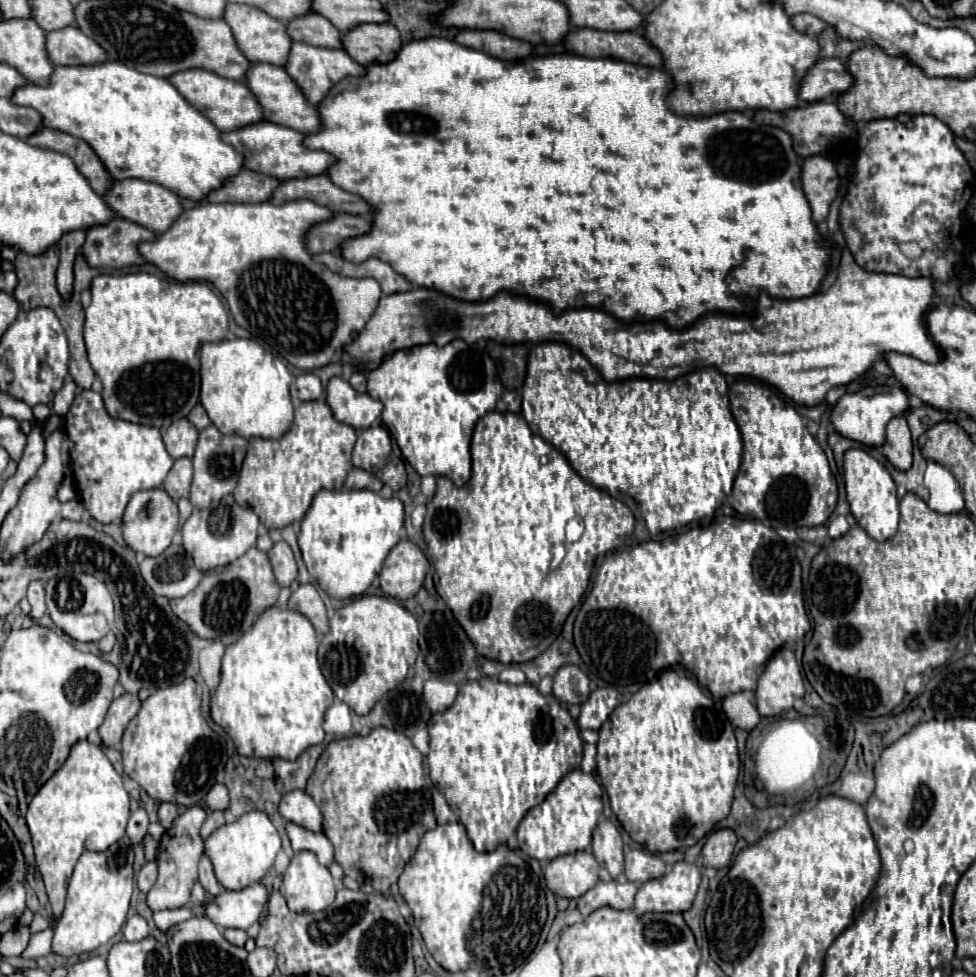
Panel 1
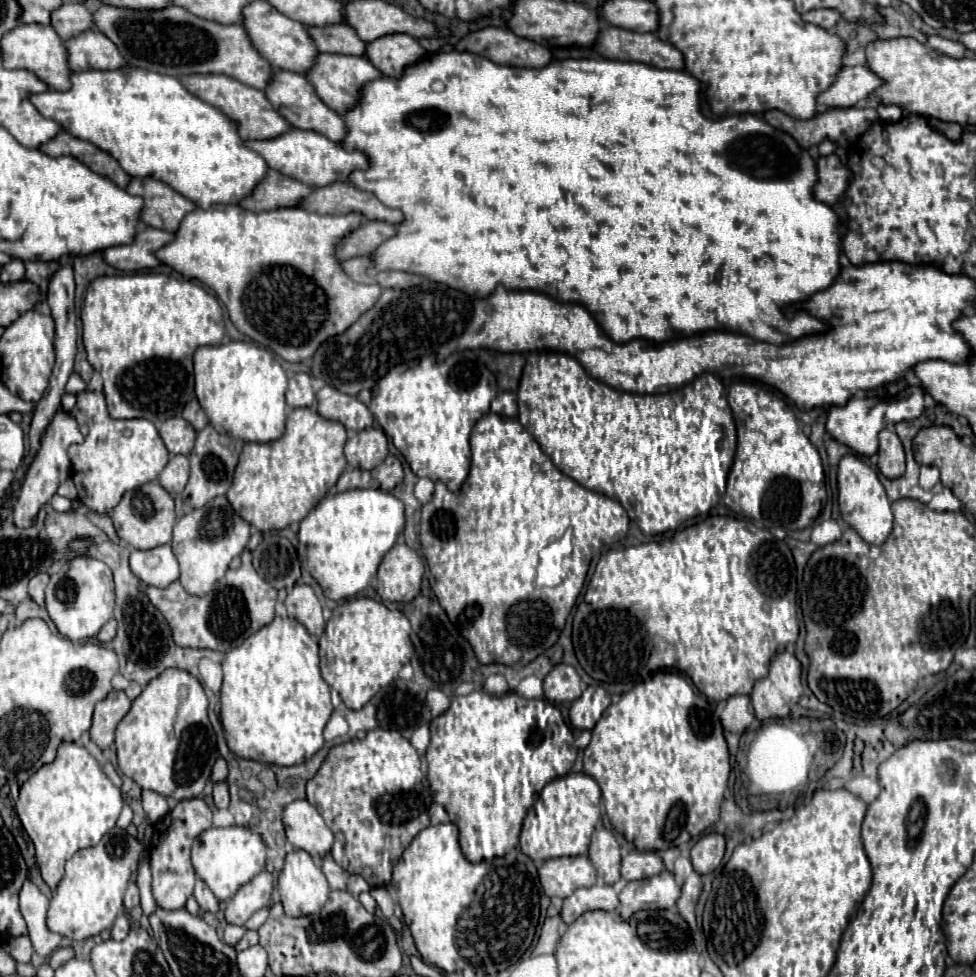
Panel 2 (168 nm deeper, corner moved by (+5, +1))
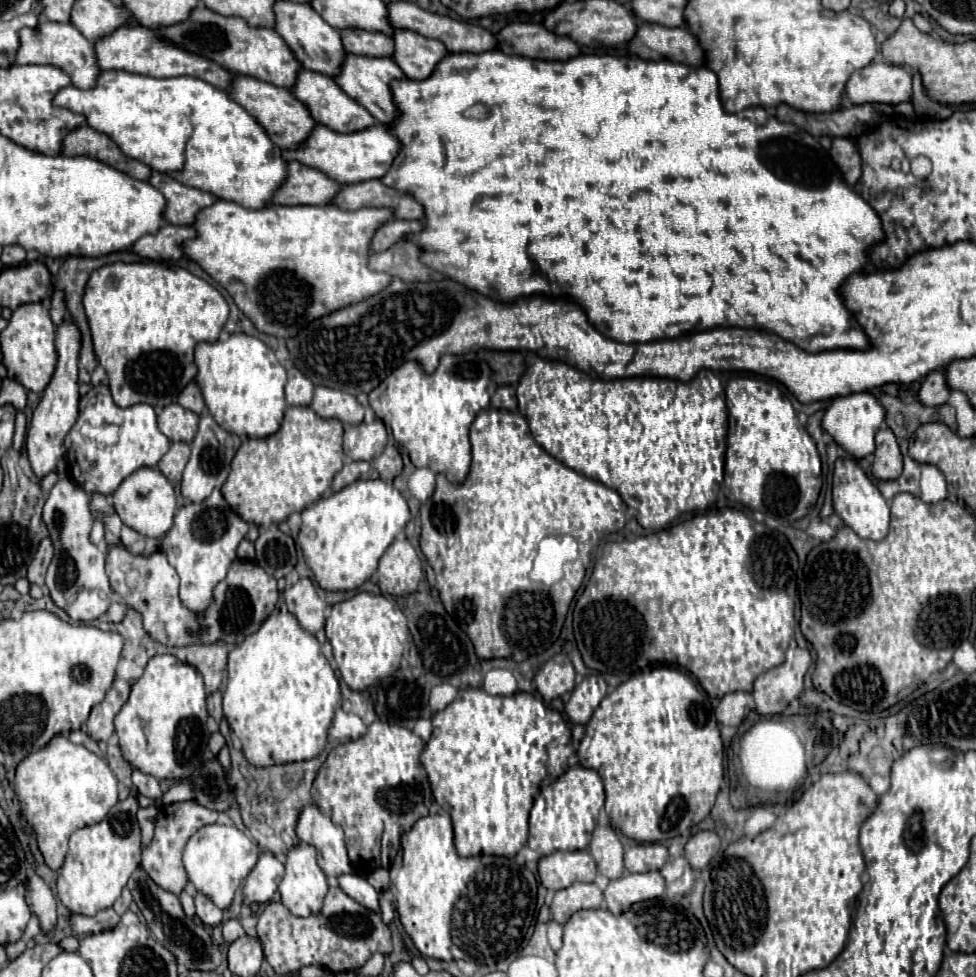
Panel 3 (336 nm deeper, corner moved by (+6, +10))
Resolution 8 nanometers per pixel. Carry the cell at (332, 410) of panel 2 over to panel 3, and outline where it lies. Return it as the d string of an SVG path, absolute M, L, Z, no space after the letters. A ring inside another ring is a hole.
M325 386L315 388L311 410L321 418L335 418L343 424L359 424L365 414L365 408L355 400L355 396Z

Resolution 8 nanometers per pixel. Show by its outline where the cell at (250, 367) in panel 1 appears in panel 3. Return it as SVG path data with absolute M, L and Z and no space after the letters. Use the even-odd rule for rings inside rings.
M231 334L225 342L201 342L195 348L195 364L199 368L195 382L221 428L247 438L267 438L279 430L287 408L283 394L287 374L267 344L247 334Z

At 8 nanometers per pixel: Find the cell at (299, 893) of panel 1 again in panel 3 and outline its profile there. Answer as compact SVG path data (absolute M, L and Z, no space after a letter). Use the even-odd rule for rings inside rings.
M299 844L289 850L279 892L281 902L291 914L311 916L319 912L327 894L327 878L317 864L315 848L309 844Z

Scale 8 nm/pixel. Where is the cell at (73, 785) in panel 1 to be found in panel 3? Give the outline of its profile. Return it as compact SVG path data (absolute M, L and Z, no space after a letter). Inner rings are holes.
M53 736L47 748L41 748L39 752L31 752L31 756L19 762L17 776L15 776L15 792L21 802L21 814L35 830L39 850L45 858L45 864L51 870L59 870L63 866L63 860L67 856L67 842L73 830L101 822L107 816L107 812L117 804L117 794L119 794L117 778L111 772L109 764L101 756L89 752L85 746L73 744L65 736Z

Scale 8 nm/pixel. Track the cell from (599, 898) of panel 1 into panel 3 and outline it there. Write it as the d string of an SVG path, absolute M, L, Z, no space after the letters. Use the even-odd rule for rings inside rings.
M575 882L571 888L555 892L551 902L551 916L555 922L565 924L573 912L577 910L591 910L603 906L603 892L595 884Z

